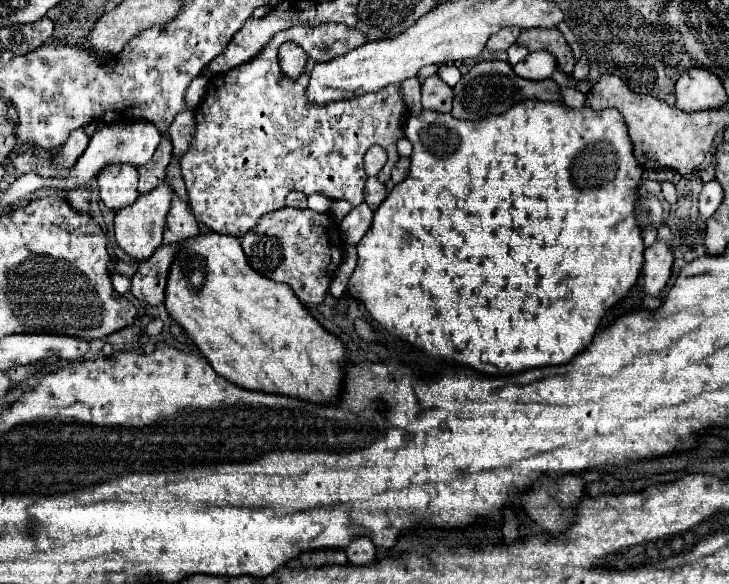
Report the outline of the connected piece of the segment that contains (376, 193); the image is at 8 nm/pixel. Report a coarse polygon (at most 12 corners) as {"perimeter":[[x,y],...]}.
{"perimeter":[[377,178],[365,184],[365,202],[377,210],[387,196],[385,186]]}

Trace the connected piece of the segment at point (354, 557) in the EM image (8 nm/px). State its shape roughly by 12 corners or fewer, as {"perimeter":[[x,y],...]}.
{"perimeter":[[355,538],[345,548],[351,564],[365,566],[377,550],[369,538]]}

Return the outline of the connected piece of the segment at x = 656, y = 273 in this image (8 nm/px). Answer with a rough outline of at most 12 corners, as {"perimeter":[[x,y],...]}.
{"perimeter":[[667,242],[645,250],[645,292],[657,296],[673,266]]}

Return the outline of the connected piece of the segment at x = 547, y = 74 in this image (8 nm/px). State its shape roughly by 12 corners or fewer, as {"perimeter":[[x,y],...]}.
{"perimeter":[[531,52],[515,64],[515,74],[527,80],[551,78],[555,56]]}

